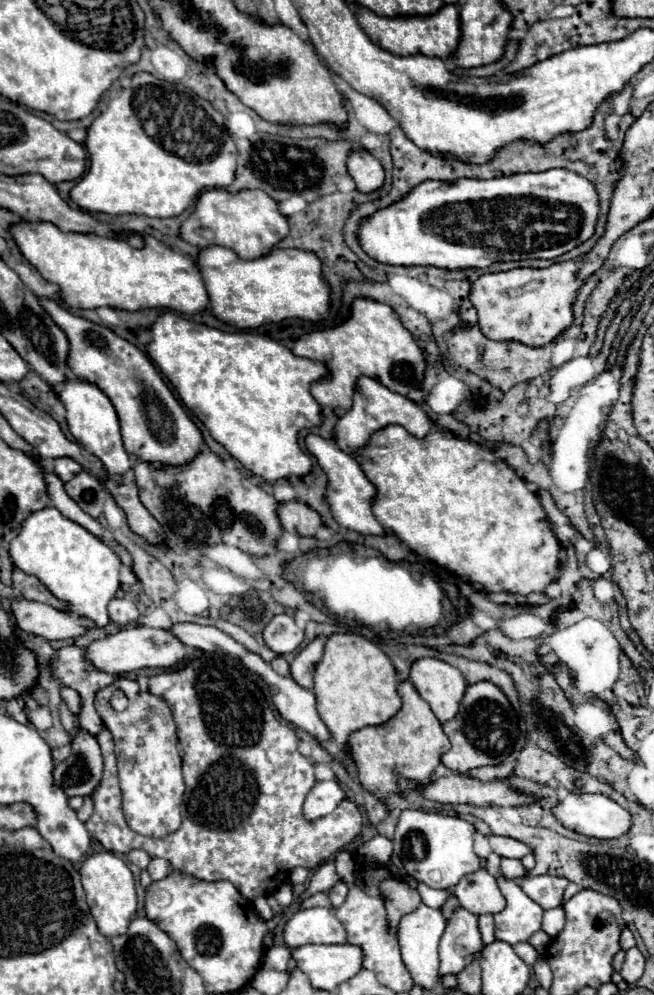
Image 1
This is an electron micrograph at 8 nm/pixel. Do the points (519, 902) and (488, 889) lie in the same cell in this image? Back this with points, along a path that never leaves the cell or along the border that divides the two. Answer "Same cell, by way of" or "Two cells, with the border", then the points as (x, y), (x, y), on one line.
Two cells, with the border (483, 867), (494, 876), (502, 896), (506, 899), (505, 908), (493, 915)

